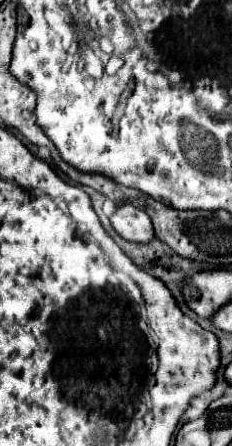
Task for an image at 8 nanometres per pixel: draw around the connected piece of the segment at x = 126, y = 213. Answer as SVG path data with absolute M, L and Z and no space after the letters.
M121 205L111 217L113 229L127 241L149 243L155 239L155 229L151 217L133 205Z

